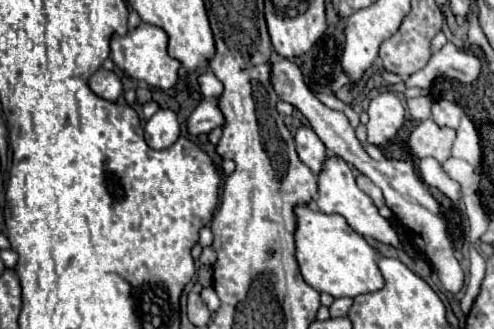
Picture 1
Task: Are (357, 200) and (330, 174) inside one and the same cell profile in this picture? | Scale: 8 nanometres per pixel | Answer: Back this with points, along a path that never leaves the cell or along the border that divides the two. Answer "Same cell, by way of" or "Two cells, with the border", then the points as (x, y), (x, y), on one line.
Same cell, by way of (341, 190)

